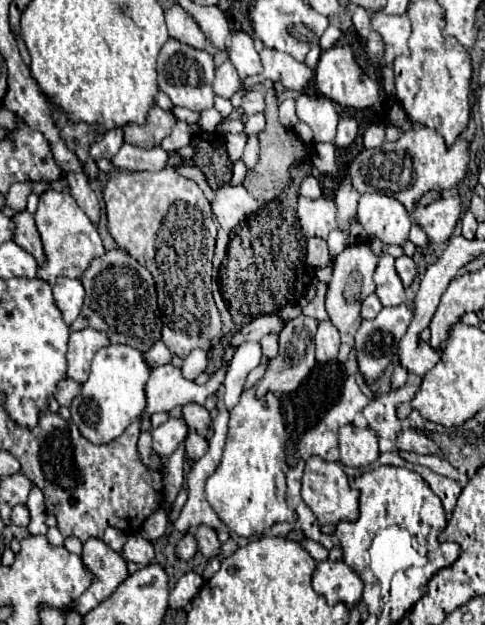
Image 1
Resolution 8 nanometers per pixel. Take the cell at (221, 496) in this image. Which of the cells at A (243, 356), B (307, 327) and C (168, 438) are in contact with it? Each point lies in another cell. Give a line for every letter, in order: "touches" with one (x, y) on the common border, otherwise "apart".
A: touches (238, 399)
B: touches (264, 393)
C: apart

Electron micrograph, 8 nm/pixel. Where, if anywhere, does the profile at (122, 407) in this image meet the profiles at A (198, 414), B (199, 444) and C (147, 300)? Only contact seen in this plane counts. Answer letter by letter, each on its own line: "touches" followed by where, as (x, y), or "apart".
A: apart
B: apart
C: touches (129, 344)

